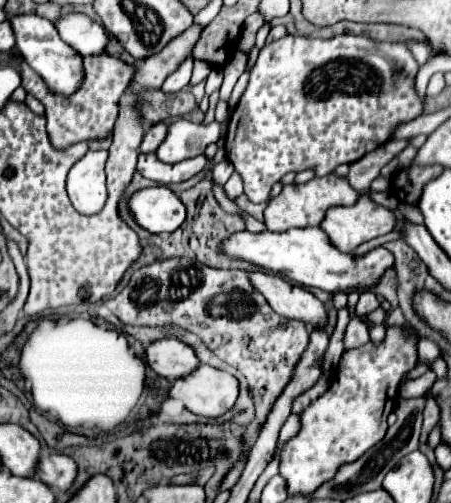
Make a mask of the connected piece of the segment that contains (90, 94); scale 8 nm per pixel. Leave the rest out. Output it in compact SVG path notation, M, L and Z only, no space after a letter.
M107 53L97 57L85 57L85 83L81 85L81 91L77 91L77 95L73 97L63 97L53 95L31 67L23 63L21 69L23 69L21 85L25 87L25 91L33 93L45 105L47 133L55 149L67 149L79 141L89 141L93 137L107 137L113 131L117 119L119 97L123 95L125 87L129 85L129 79L133 77L133 67L125 65L115 57L109 57Z

